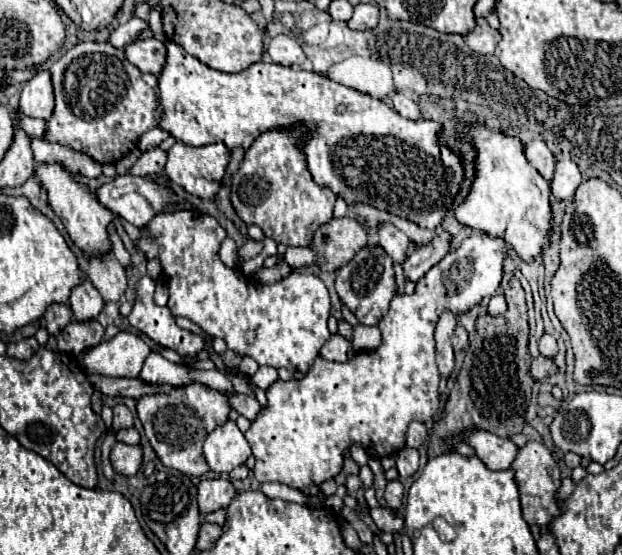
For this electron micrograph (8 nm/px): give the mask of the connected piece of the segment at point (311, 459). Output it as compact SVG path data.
M482 234L482 236L470 236L466 238L458 250L450 250L436 266L432 266L418 282L416 282L416 290L414 294L396 294L390 302L390 310L378 320L378 330L382 334L382 344L376 348L376 350L362 350L362 352L356 352L350 360L346 362L330 362L330 360L324 360L322 356L318 356L312 364L312 368L306 372L306 376L302 380L276 380L272 386L266 388L266 400L268 404L260 408L256 420L250 424L250 428L244 432L246 434L246 440L248 444L252 446L252 456L256 458L256 464L254 464L254 478L258 482L284 482L292 488L306 488L306 486L318 486L330 478L334 478L340 470L342 470L342 462L344 462L344 450L348 450L352 444L360 444L364 446L366 454L370 458L376 458L376 460L382 460L384 456L392 456L396 454L398 450L402 450L406 446L406 428L412 420L420 420L420 422L428 422L432 420L432 416L436 414L438 410L438 382L440 382L440 374L436 372L436 354L434 354L434 328L436 328L436 320L440 316L440 312L456 312L456 314L464 314L468 312L470 308L474 308L476 304L482 302L484 296L492 296L496 294L498 286L500 286L500 280L502 280L502 260L506 258L506 252L508 252L508 244L502 240L502 238L492 238L488 234Z

